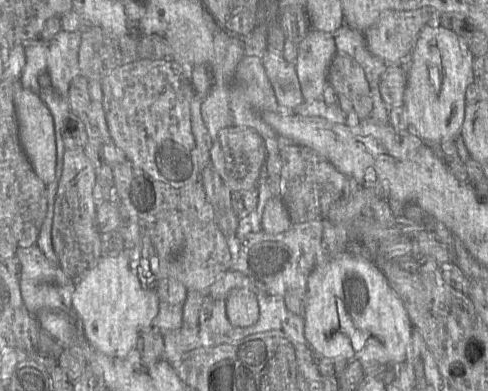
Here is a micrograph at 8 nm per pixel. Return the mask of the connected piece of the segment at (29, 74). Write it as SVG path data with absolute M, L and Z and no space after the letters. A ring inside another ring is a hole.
M61 30L50 41L43 41L40 37L25 44L26 64L20 76L22 87L37 94L49 108L55 125L55 131L62 131L68 115L70 114L69 88L71 81L82 76L79 67L78 54L81 42L79 31L66 32ZM47 73L51 86L41 87L38 76Z

